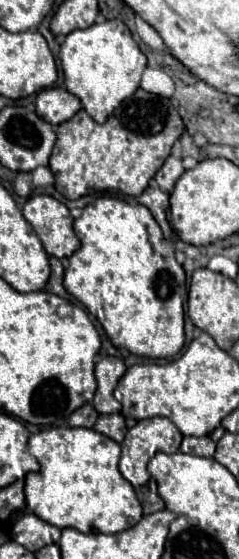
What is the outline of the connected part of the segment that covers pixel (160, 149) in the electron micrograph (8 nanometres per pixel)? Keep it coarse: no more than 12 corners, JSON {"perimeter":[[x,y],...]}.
{"perimeter":[[141,88],[105,124],[57,128],[65,198],[139,196],[183,134],[173,102]]}

